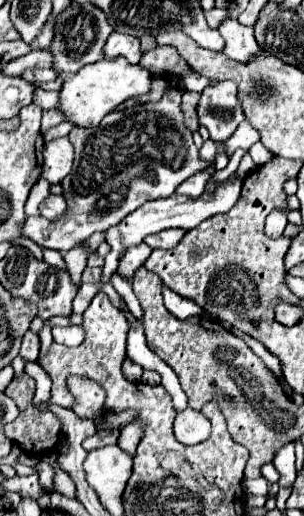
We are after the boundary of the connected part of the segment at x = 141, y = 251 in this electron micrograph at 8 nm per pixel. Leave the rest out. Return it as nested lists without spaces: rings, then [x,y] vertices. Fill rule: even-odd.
[[[146,243],[134,245],[134,247],[130,247],[130,249],[126,251],[126,255],[124,255],[118,271],[124,275],[124,279],[126,279],[128,283],[132,281],[134,271],[136,271],[140,265],[144,265],[144,261],[150,257],[150,253],[152,253],[152,249],[150,249]]]

